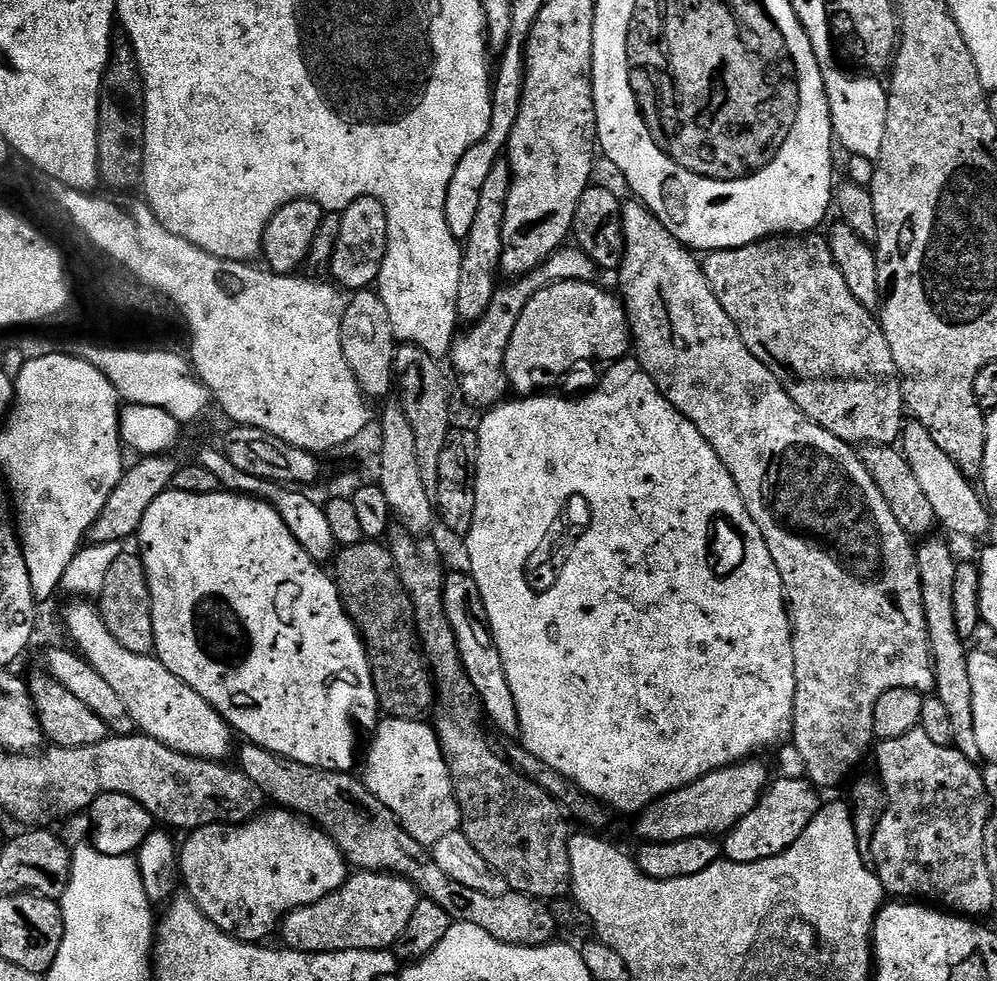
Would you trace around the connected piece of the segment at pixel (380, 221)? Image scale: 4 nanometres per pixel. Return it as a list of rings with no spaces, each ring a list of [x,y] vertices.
[[[363,196],[339,213],[339,217],[340,229],[338,230],[338,242],[334,246],[332,255],[331,279],[341,289],[349,288],[349,293],[352,294],[371,289],[380,279],[382,262],[386,258],[388,249],[386,210],[382,202],[378,202],[378,198]]]

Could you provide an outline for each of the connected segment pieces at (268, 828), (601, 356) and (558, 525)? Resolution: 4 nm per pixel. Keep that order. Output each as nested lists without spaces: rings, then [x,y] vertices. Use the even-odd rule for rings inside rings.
[[[272,810],[276,812],[265,811],[263,814],[257,815],[255,818],[244,821],[243,824],[229,824],[221,822],[211,824],[205,828],[198,828],[187,833],[188,841],[182,844],[179,849],[180,854],[180,875],[182,884],[186,887],[186,895],[198,906],[198,910],[202,910],[202,914],[206,914],[206,918],[210,918],[210,922],[214,922],[214,926],[218,926],[218,930],[222,930],[226,934],[230,934],[236,940],[247,940],[249,942],[264,942],[268,935],[275,933],[280,927],[280,921],[288,916],[294,910],[298,910],[302,906],[310,906],[314,902],[318,902],[322,898],[326,898],[326,894],[334,894],[334,890],[338,890],[350,875],[350,865],[345,860],[344,855],[340,853],[340,848],[332,841],[327,834],[318,827],[313,826],[307,819],[301,818],[297,813],[287,810]]]
[[[563,280],[547,284],[522,310],[510,346],[506,346],[504,378],[517,397],[548,394],[564,384],[572,368],[597,360],[600,366],[615,364],[629,355],[634,341],[628,331],[628,313],[615,291],[607,292],[596,282]]]
[[[568,492],[568,496],[564,496],[564,504],[556,508],[556,516],[548,520],[548,528],[544,528],[540,544],[528,552],[524,568],[520,568],[520,576],[524,576],[524,588],[528,588],[532,596],[552,596],[552,592],[556,592],[556,584],[564,580],[564,572],[568,572],[572,556],[584,556],[584,552],[580,552],[580,544],[588,540],[588,532],[592,532],[592,528],[596,528],[596,504],[592,504],[584,492]]]

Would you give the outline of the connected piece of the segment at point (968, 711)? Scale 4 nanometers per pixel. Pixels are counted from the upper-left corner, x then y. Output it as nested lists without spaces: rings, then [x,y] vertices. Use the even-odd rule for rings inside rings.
[[[944,540],[923,541],[916,548],[918,574],[922,582],[922,610],[926,614],[926,630],[932,651],[932,669],[936,675],[935,695],[942,698],[954,726],[954,746],[966,758],[974,762],[981,759],[978,738],[974,735],[974,689],[970,687],[969,645],[958,634],[958,622],[954,622],[954,574],[957,557],[952,557],[952,548]]]

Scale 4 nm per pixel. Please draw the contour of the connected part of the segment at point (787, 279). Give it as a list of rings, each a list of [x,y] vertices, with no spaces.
[[[785,234],[783,236],[770,236],[766,240],[755,240],[753,244],[747,244],[741,248],[723,248],[721,252],[710,252],[703,257],[702,263],[704,273],[710,282],[710,290],[714,290],[714,298],[726,310],[726,314],[734,322],[742,342],[782,382],[782,386],[794,398],[794,402],[822,430],[830,430],[834,438],[844,440],[853,446],[865,446],[872,444],[895,445],[901,439],[906,423],[906,405],[904,402],[904,392],[900,388],[900,375],[894,366],[894,354],[890,354],[890,342],[886,342],[886,334],[882,334],[880,321],[854,294],[850,294],[850,289],[846,287],[846,278],[842,278],[842,270],[834,262],[834,258],[828,249],[828,241],[820,234]]]

